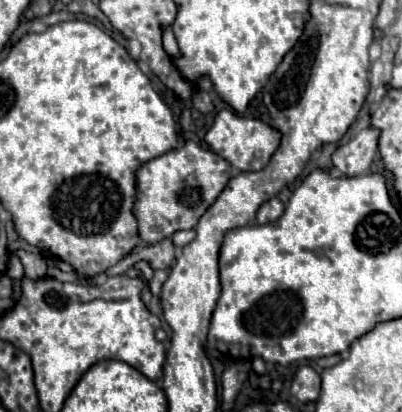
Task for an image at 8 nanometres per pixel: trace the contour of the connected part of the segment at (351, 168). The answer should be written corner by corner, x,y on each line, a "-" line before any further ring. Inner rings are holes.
376,128
360,130
350,142
336,148
332,154
334,166
344,176
360,176
370,172
370,164
378,152
378,136
380,130

